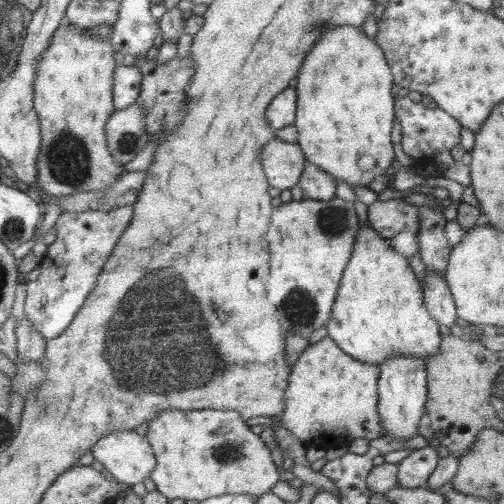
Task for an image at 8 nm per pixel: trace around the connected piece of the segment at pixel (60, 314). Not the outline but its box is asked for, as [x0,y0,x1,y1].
[25,206,135,341]

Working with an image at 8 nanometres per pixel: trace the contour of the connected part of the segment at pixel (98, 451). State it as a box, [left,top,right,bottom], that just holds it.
[91,430,157,486]

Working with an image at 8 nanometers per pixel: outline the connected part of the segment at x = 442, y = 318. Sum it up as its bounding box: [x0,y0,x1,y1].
[422,271,455,326]

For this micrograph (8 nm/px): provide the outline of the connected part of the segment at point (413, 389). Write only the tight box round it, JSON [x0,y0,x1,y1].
[376,355,426,441]

